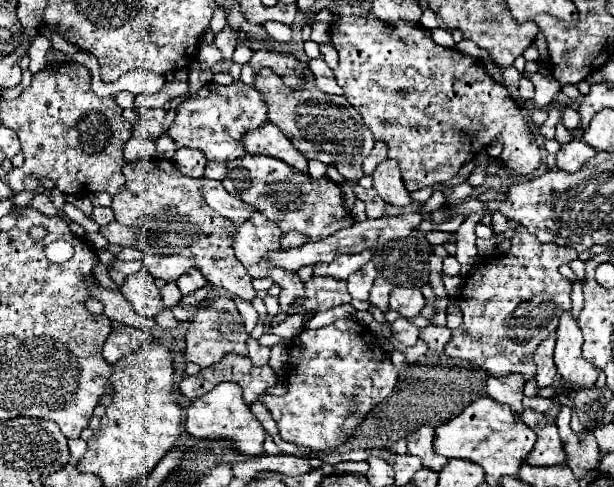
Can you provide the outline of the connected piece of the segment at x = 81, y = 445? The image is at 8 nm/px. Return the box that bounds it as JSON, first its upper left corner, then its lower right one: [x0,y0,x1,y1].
[68,439,86,461]

